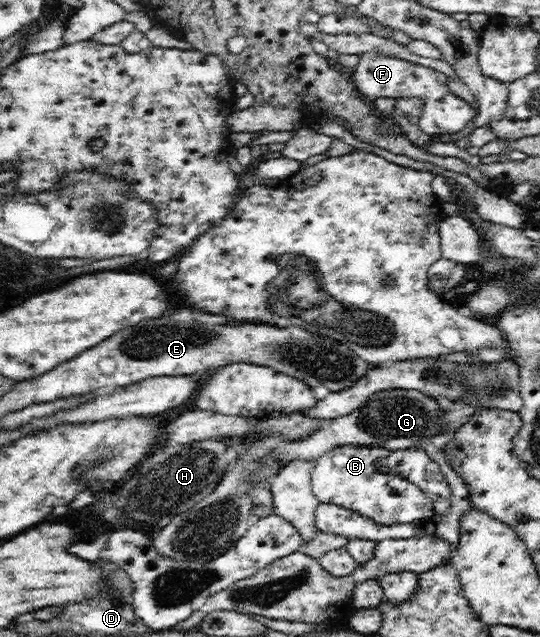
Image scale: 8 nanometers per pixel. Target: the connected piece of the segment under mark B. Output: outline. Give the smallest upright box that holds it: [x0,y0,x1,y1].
[312,445,434,526]

